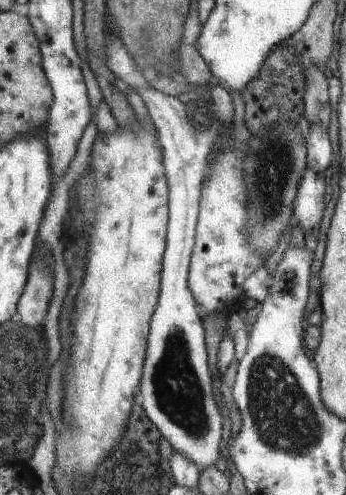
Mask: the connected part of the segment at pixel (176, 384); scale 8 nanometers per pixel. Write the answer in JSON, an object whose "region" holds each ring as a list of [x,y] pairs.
{"region":[[[108,22],[105,42],[107,65],[112,74],[138,89],[139,95],[149,101],[148,113],[162,149],[162,164],[168,185],[166,248],[161,264],[158,302],[151,316],[139,385],[142,406],[172,450],[192,461],[201,472],[205,467],[213,467],[221,456],[222,415],[211,390],[212,378],[205,350],[203,320],[196,312],[196,303],[187,278],[201,188],[206,178],[207,157],[212,151],[221,123],[213,121],[205,132],[194,130],[187,118],[185,105],[179,99],[167,97],[151,87],[148,83],[150,76],[141,71],[127,48],[114,35]]]}

